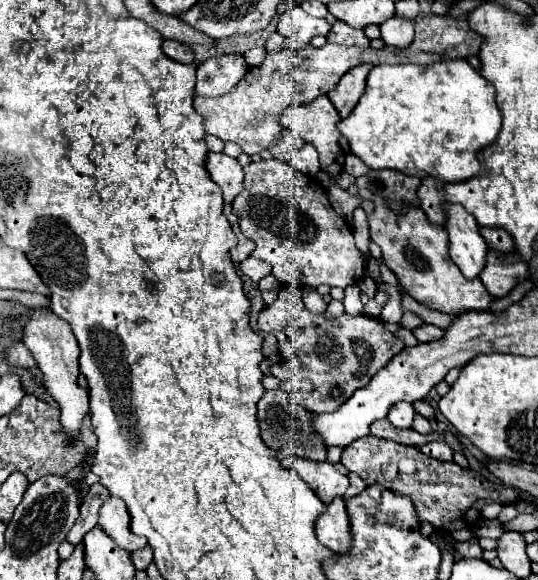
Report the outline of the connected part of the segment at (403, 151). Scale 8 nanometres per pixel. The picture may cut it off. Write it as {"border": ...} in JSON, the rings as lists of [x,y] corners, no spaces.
{"border":[[[466,58],[438,60],[432,64],[374,66],[366,80],[366,90],[352,114],[338,122],[338,130],[348,140],[350,150],[372,170],[400,170],[410,176],[434,176],[444,182],[464,182],[482,172],[478,152],[492,144],[500,132],[500,112],[494,102],[494,88],[470,66]]]}

